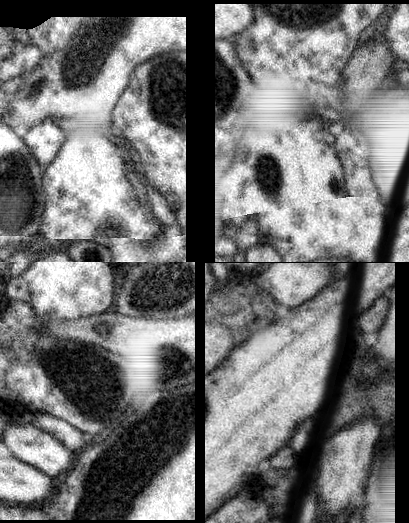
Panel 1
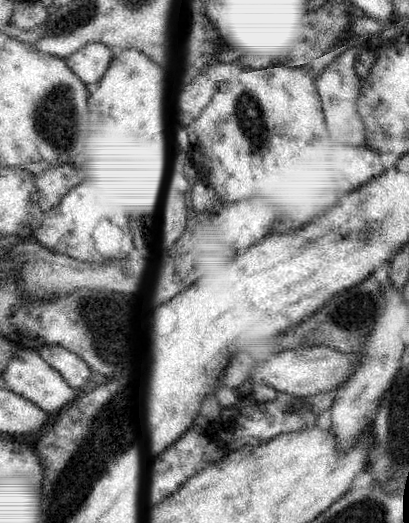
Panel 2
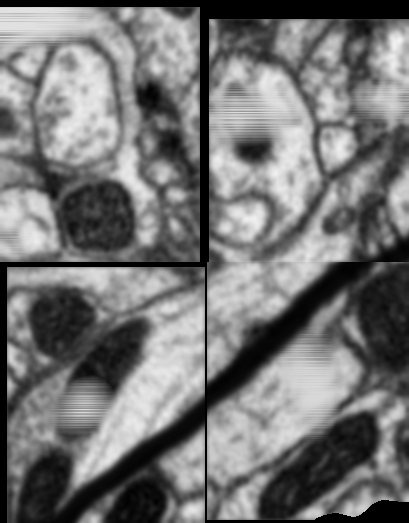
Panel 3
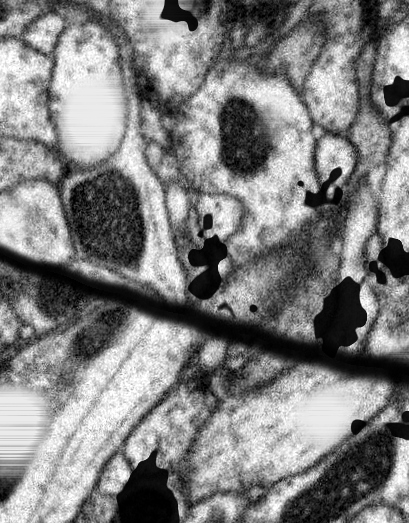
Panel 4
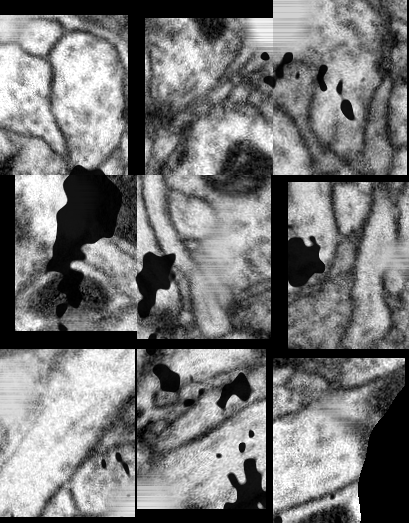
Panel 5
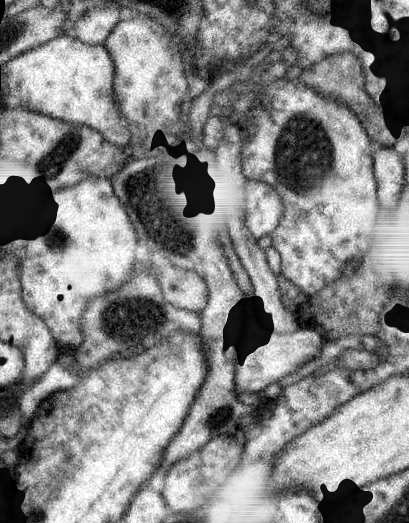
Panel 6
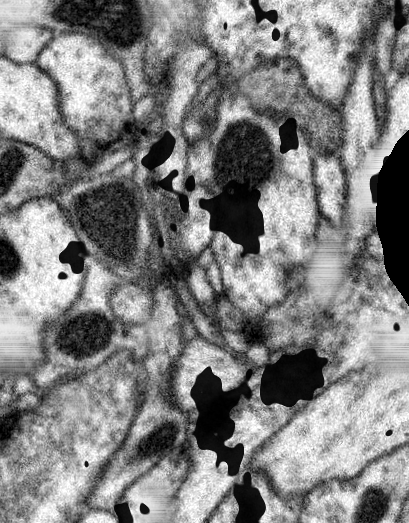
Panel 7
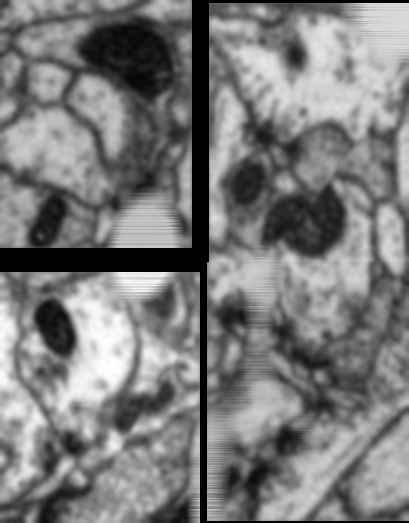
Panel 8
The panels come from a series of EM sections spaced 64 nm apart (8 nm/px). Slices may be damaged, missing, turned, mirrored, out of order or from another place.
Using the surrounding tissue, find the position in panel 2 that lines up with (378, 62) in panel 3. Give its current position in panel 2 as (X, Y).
(396, 82)

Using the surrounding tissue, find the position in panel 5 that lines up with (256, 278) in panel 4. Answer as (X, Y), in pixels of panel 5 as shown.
(246, 275)

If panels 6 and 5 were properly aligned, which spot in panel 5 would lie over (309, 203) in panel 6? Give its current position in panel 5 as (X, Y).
(243, 216)

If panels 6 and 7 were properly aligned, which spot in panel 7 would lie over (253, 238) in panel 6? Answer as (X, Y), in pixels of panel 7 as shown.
(196, 250)

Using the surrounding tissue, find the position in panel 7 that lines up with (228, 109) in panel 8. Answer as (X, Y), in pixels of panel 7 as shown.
(185, 46)

